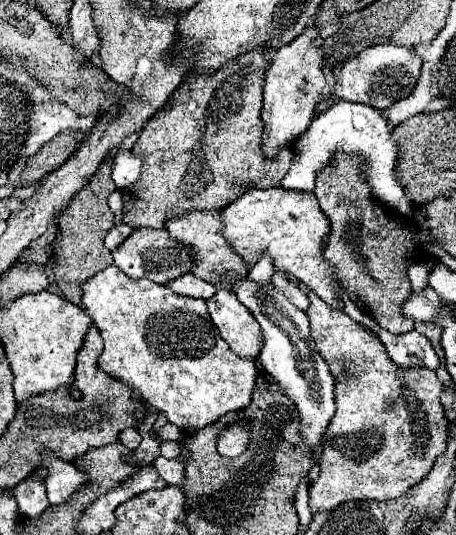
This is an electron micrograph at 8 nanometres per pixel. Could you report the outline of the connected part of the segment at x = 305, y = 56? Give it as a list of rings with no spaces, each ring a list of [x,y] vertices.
[[[312,24],[288,46],[276,52],[276,60],[272,62],[272,68],[266,72],[264,108],[262,108],[262,120],[264,120],[262,150],[268,156],[274,156],[278,146],[282,146],[284,142],[294,142],[310,126],[318,100],[322,100],[326,94],[332,92],[330,74],[324,76],[322,72],[322,56],[316,40],[318,40],[318,26]]]

